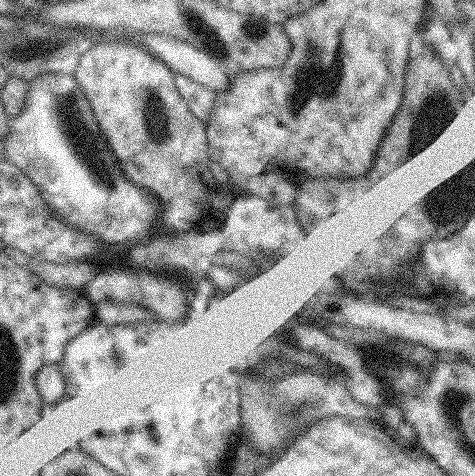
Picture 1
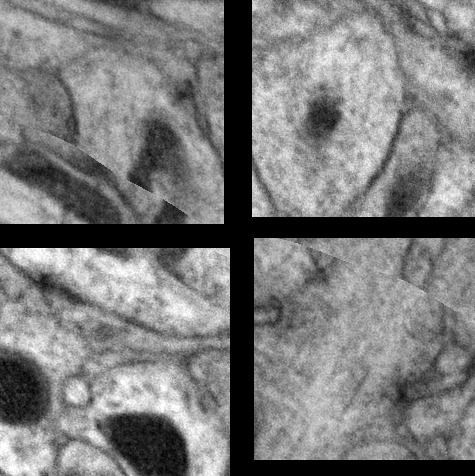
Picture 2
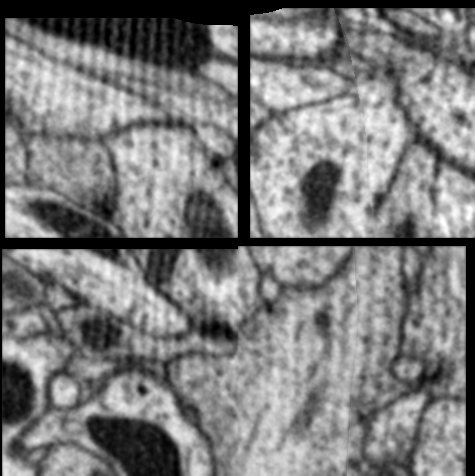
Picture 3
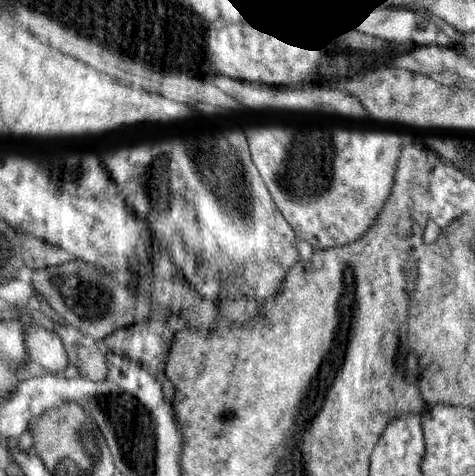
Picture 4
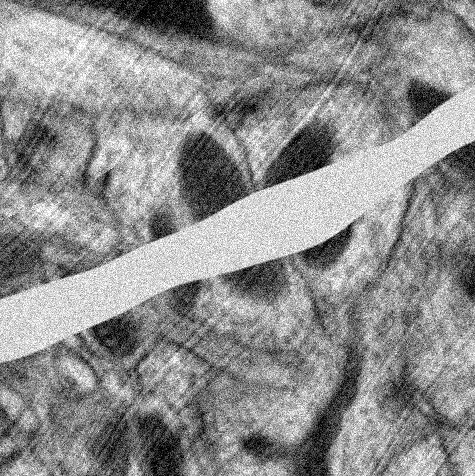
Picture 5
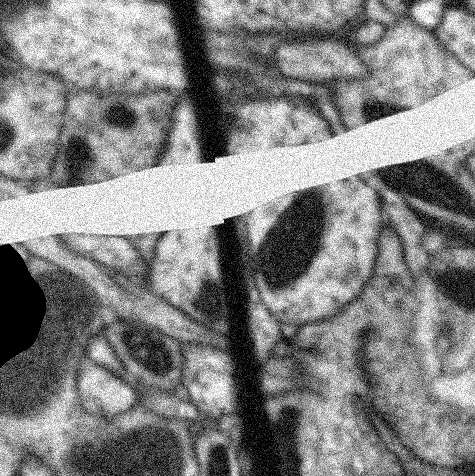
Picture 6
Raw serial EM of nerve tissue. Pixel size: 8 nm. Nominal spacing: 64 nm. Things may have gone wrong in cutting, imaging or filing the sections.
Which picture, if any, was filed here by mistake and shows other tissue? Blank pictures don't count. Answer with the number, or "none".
none

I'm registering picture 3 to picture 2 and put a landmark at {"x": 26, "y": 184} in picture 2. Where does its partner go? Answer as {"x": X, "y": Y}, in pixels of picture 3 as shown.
{"x": 31, "y": 218}

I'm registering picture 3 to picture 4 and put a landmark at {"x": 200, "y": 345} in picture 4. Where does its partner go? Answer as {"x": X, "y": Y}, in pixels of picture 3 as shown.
{"x": 199, "y": 376}

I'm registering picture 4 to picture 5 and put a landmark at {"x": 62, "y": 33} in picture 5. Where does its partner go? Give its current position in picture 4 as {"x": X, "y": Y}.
{"x": 87, "y": 82}

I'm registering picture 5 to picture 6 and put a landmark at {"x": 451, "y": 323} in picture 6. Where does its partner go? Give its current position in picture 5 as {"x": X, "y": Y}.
{"x": 453, "y": 306}

